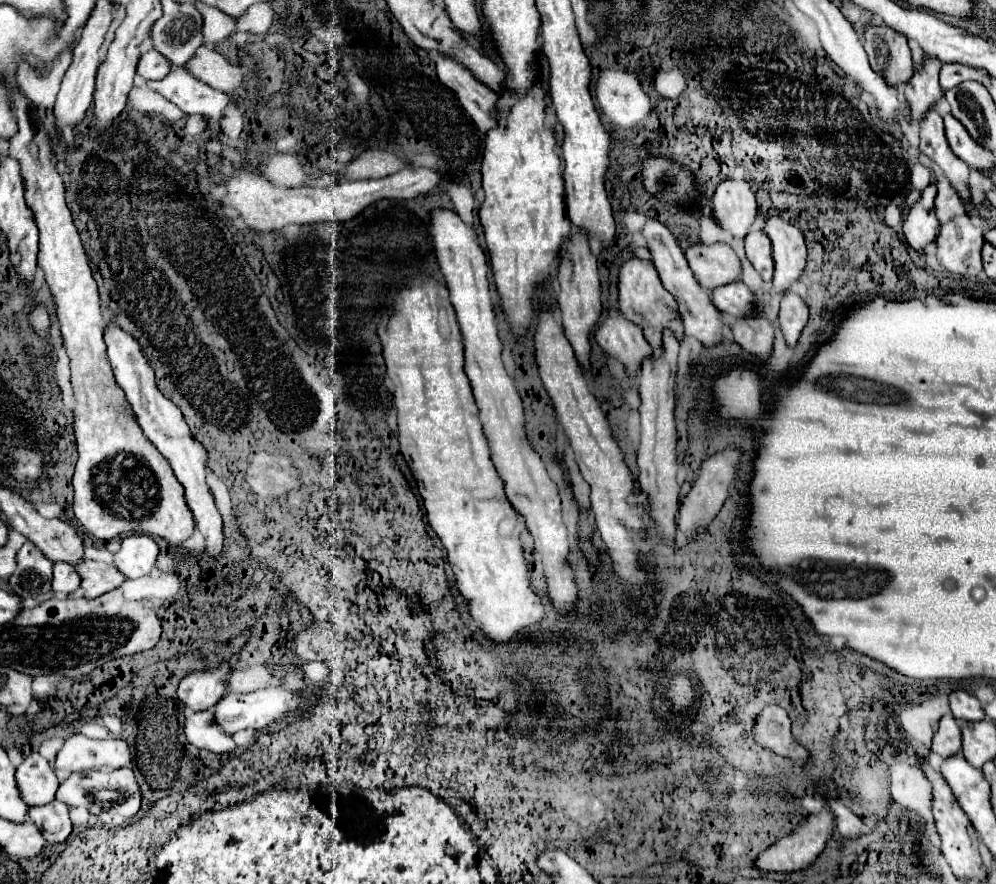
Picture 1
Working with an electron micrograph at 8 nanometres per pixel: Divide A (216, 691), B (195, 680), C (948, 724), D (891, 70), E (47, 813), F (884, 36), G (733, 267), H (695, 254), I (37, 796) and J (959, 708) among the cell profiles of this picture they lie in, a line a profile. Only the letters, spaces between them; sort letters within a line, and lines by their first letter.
A B
C
D F
E
G H
I
J

